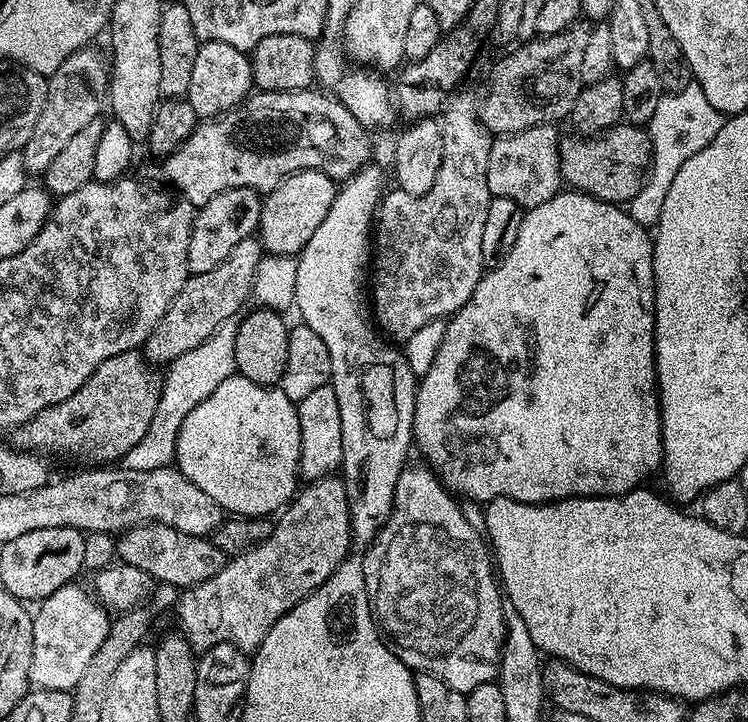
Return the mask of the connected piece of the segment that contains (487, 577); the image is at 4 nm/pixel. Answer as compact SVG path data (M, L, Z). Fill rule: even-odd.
M427 466L412 467L405 467L404 472L398 478L392 517L385 522L384 529L376 535L372 545L363 553L366 590L369 594L374 594L374 619L381 633L387 637L391 647L398 653L400 661L412 669L413 673L429 672L442 678L450 686L454 686L454 690L466 694L470 690L474 690L474 686L490 684L497 679L500 651L504 648L504 609L506 604L502 599L502 588L498 583L497 573L494 571L494 560L482 532L475 529L474 526L470 526L470 522L466 522L457 497L441 484L439 476L431 468Z

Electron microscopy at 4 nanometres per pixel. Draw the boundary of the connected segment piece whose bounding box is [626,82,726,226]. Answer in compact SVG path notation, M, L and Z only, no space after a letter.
M695 82L682 90L670 92L658 102L654 110L654 118L646 125L648 141L652 144L652 163L650 171L644 177L644 184L633 200L629 200L626 210L634 218L634 222L645 226L655 226L660 221L662 202L666 202L666 190L670 190L678 170L682 170L682 162L694 158L702 146L710 146L714 142L714 134L722 130L726 117L723 112L710 106L706 94L702 94L702 86Z

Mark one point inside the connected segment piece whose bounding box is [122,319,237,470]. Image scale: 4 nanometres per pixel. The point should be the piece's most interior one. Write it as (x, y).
(191, 378)

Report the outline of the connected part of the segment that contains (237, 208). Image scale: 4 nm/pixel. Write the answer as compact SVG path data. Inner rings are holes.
M227 188L210 202L206 202L196 213L196 221L190 234L190 250L188 251L188 270L193 276L206 274L206 270L214 270L214 266L222 266L226 258L246 237L253 235L260 227L261 193L252 188Z

